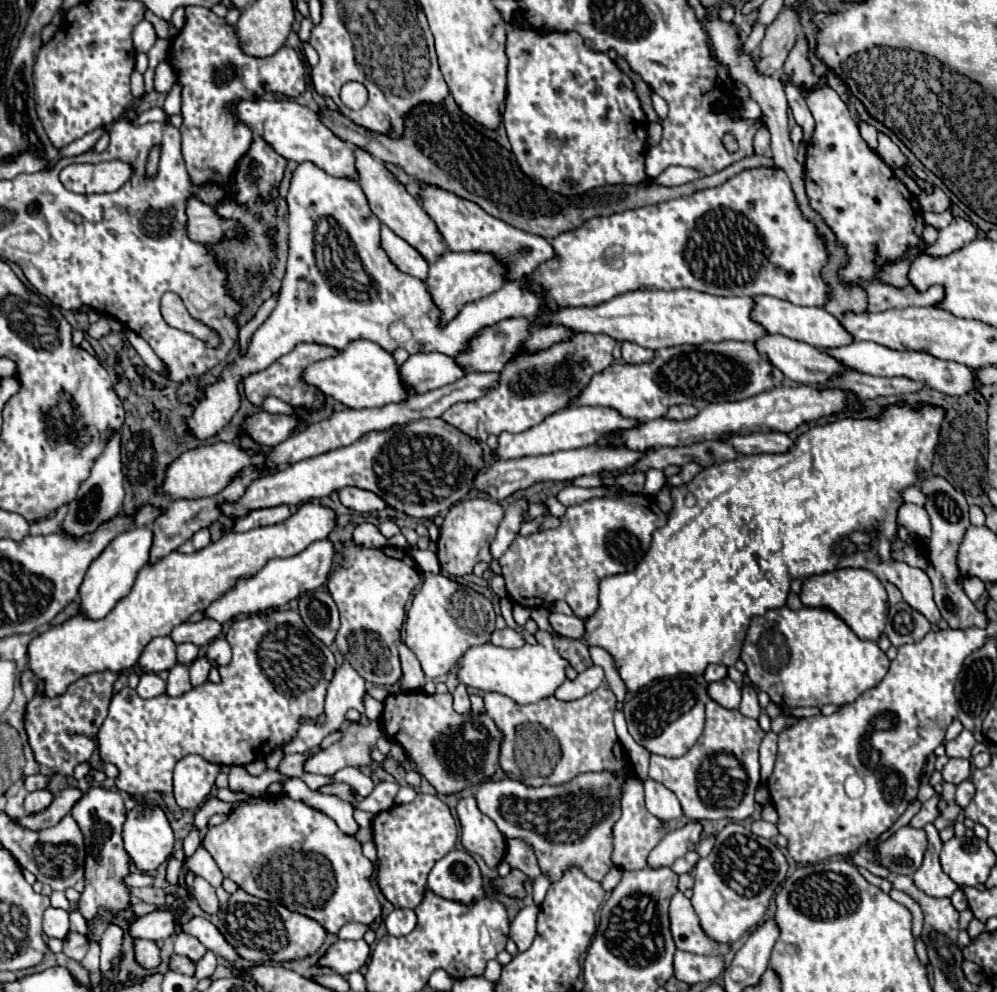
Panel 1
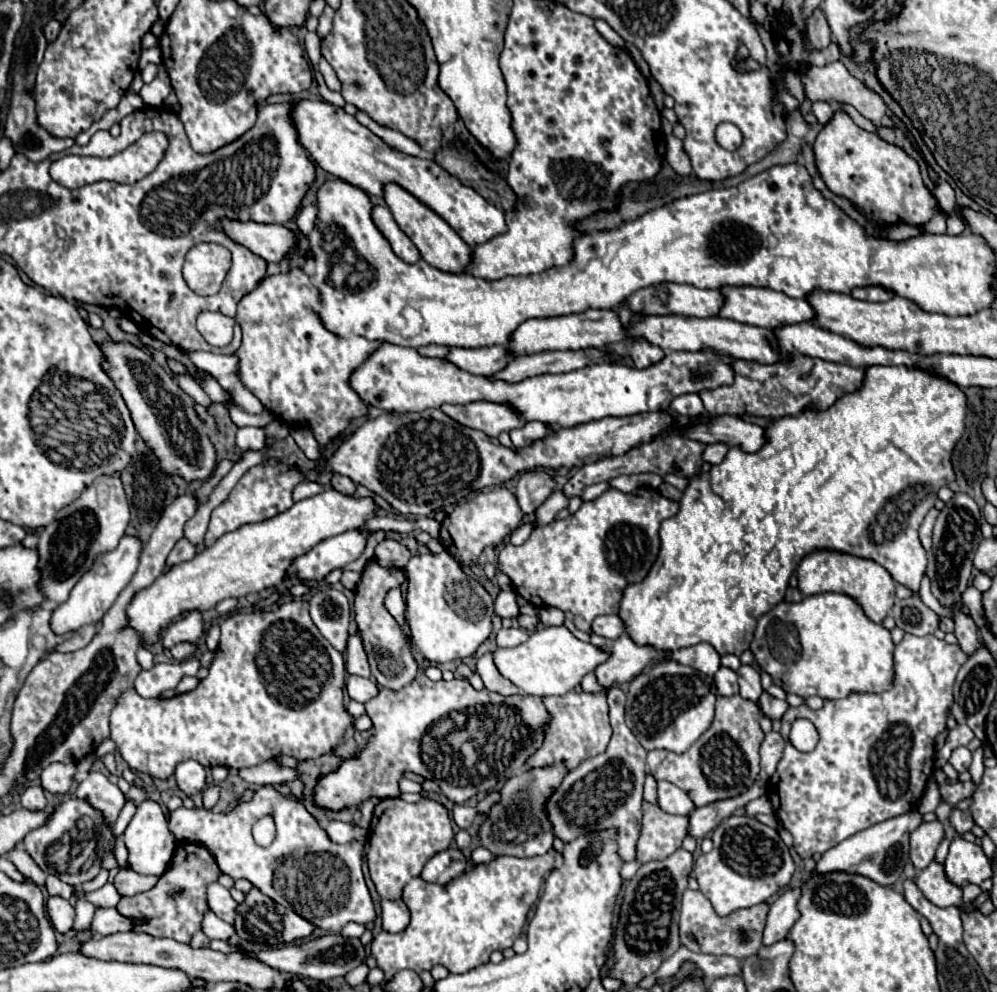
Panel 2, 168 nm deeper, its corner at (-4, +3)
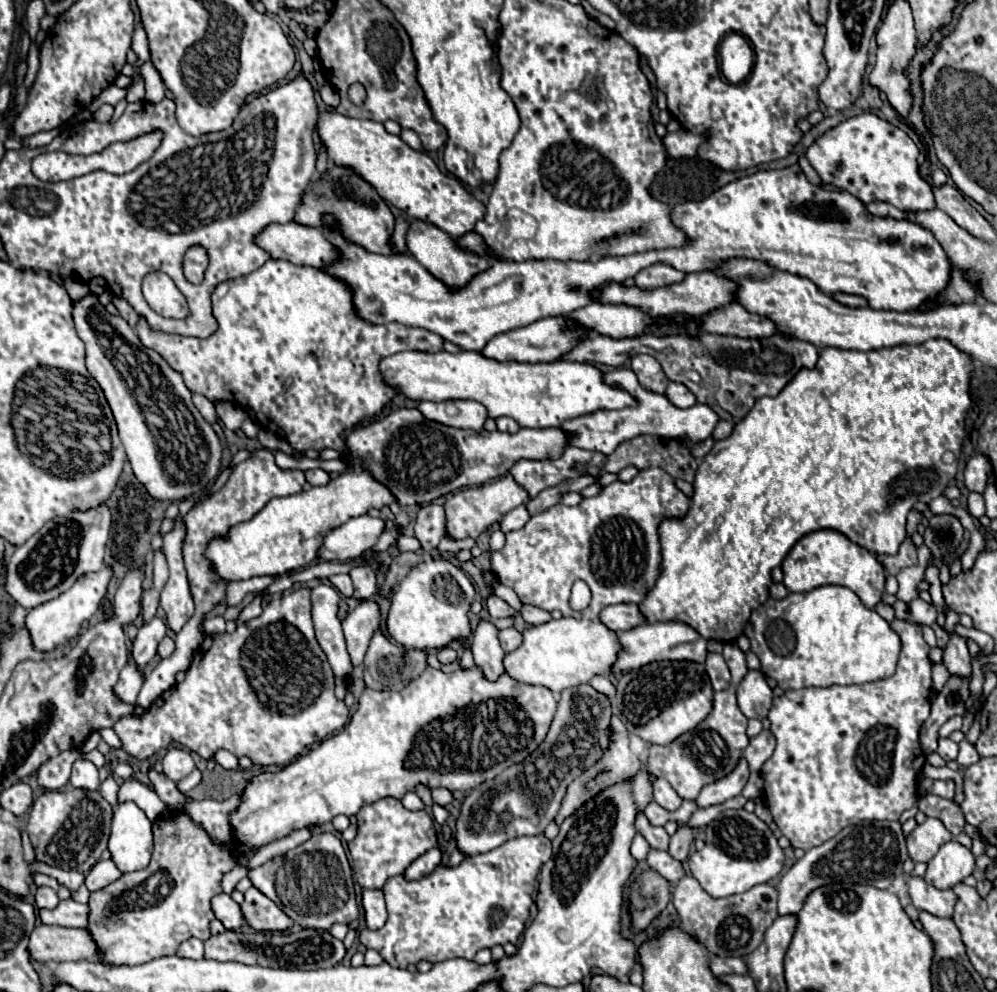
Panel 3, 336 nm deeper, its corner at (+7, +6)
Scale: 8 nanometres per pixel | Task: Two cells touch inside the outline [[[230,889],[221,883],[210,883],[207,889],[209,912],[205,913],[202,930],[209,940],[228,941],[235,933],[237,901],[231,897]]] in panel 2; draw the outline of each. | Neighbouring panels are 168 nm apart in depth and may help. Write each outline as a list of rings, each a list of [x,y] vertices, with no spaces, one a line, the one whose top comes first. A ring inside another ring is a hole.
[[[210,883],[207,889],[208,905],[210,911],[213,911],[221,920],[234,924],[238,903],[229,892],[230,889],[226,889],[221,883]]]
[[[213,911],[205,913],[202,922],[202,930],[209,940],[225,940],[228,941],[235,933],[234,924],[227,923],[217,917]]]

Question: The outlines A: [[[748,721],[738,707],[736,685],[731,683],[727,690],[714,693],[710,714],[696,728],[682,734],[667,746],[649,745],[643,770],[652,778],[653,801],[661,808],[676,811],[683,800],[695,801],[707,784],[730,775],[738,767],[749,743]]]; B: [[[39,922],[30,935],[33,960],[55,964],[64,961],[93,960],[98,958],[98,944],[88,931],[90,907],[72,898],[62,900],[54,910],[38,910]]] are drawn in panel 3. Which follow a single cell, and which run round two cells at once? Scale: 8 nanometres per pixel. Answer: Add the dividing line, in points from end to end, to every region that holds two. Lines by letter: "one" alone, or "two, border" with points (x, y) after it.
A: two, border (652, 779), (656, 777), (665, 779), (683, 799)
B: two, border (39, 922), (54, 926), (87, 929)

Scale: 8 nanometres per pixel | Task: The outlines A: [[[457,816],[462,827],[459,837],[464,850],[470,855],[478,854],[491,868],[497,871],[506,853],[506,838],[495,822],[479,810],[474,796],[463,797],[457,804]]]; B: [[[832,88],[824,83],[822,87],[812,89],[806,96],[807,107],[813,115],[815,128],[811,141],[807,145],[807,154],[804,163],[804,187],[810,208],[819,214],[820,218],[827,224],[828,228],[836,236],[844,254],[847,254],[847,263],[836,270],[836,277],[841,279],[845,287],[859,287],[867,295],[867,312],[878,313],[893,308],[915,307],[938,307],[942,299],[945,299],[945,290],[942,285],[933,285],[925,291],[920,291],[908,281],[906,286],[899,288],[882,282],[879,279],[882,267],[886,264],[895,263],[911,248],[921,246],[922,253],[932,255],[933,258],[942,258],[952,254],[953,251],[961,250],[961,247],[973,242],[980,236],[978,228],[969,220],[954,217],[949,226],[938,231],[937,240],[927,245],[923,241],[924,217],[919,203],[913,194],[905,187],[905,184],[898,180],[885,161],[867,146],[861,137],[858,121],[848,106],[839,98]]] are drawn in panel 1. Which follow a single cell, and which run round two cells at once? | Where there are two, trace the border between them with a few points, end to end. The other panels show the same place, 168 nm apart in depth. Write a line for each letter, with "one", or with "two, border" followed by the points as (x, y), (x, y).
A: one
B: one

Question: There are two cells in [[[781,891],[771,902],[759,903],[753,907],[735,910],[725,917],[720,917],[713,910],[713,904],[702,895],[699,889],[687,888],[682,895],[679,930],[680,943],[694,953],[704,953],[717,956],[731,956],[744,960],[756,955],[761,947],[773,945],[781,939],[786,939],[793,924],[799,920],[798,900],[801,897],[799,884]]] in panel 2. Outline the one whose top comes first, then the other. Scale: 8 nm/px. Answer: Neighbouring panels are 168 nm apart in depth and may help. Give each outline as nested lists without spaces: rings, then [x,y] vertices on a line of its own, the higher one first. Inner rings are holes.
[[[799,884],[781,891],[770,902],[769,912],[766,916],[765,930],[763,930],[763,946],[773,945],[781,939],[786,939],[793,924],[799,920],[801,912],[798,911],[798,900],[801,897]]]
[[[687,888],[682,895],[679,930],[680,943],[694,953],[704,953],[717,956],[731,956],[744,960],[756,955],[763,946],[763,930],[770,902],[759,903],[753,907],[735,910],[725,917],[720,917],[713,910],[713,904],[702,895],[699,889]]]

